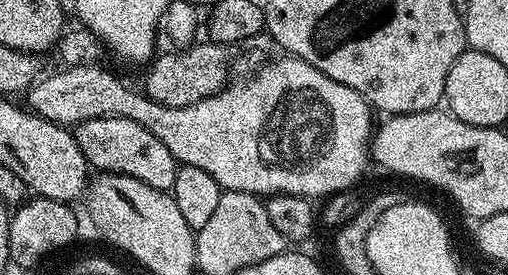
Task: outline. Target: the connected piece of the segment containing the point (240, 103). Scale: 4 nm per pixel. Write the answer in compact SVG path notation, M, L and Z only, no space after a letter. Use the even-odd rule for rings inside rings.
M280 56L274 62L269 62L266 66L261 66L254 72L250 78L245 78L242 82L236 80L230 81L225 89L220 90L217 94L212 94L210 98L199 100L195 104L187 104L186 106L164 106L155 100L151 100L140 89L129 90L129 86L121 78L116 78L109 70L104 70L101 64L88 62L87 64L79 64L78 66L65 66L57 70L54 74L38 77L37 81L29 87L27 91L27 106L32 113L45 118L49 122L53 122L56 126L64 126L66 128L76 128L80 122L102 118L103 116L119 116L127 120L135 120L135 124L143 124L143 128L147 128L147 132L153 133L159 140L163 140L163 144L167 144L167 148L177 157L178 163L186 166L194 166L195 168L203 168L203 172L210 173L215 176L215 180L221 186L222 191L238 190L239 192L247 192L258 196L272 196L274 194L294 194L300 198L308 198L310 200L324 199L326 196L332 196L339 193L341 190L348 190L356 187L361 177L365 174L365 165L370 165L371 162L371 139L375 129L374 111L371 109L365 97L359 92L355 92L351 88L347 88L347 84L339 84L339 80L331 80L331 76L327 76L323 72L319 72L319 68L315 68L311 64L307 64L302 58L292 56Z

